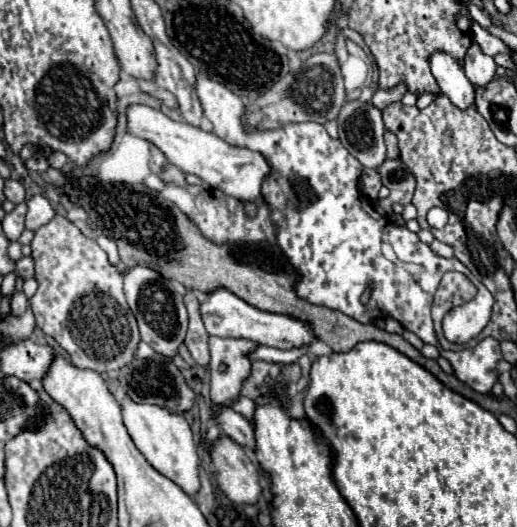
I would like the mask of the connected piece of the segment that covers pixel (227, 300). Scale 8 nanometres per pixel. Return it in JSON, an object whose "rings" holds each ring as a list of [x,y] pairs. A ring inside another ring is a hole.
{"rings":[[[223,287],[209,291],[207,299],[199,305],[199,311],[209,335],[243,337],[267,347],[277,347],[277,349],[293,349],[293,347],[301,347],[315,341],[315,335],[311,335],[311,327],[307,327],[307,323],[299,319],[287,319],[287,315],[271,315],[267,311],[259,311],[257,307],[245,303],[243,299],[239,299],[237,295],[233,295]]]}

